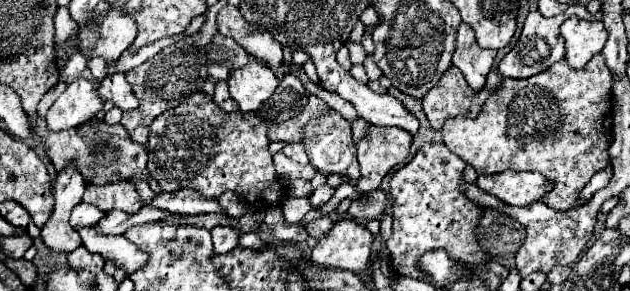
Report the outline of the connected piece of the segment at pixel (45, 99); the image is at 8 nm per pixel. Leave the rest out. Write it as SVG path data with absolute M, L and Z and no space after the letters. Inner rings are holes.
M59 81L59 83L57 83L53 89L51 89L51 91L47 91L47 93L41 97L39 107L37 107L37 117L39 117L39 119L43 119L43 117L45 117L47 109L49 109L49 107L53 105L53 101L55 101L55 99L57 99L57 97L59 97L63 91L65 91L65 87L67 87L67 85Z

